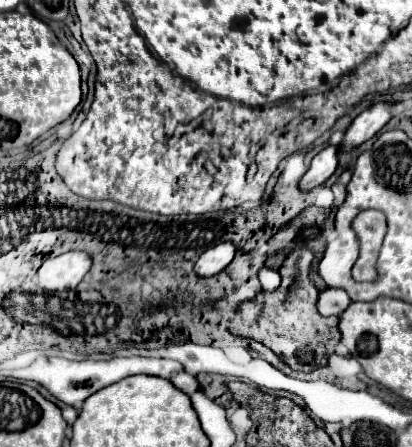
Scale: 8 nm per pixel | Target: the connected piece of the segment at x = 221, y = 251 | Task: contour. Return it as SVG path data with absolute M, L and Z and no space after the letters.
M224 241L220 245L214 245L214 247L210 247L208 251L204 251L198 257L198 261L194 265L194 271L200 277L218 275L234 259L234 253L236 253L236 247L230 241Z

